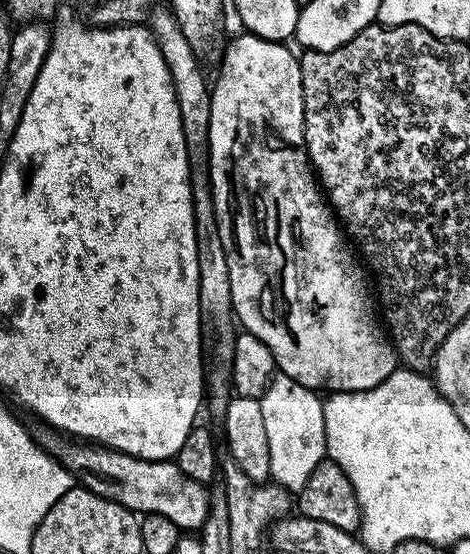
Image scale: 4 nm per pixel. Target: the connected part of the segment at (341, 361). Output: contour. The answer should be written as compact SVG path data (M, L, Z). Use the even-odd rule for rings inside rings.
M243 32L241 36L242 37L236 38L235 41L227 47L226 54L222 57L222 66L218 69L218 82L213 82L210 91L210 106L212 107L212 115L210 116L210 194L214 197L216 223L220 227L220 243L224 243L224 255L228 255L228 279L232 279L232 303L234 304L234 315L237 324L241 326L245 332L256 335L256 339L260 339L264 342L268 347L268 351L272 351L275 366L277 366L281 372L289 375L292 379L296 379L296 383L300 383L304 387L308 387L315 391L323 391L322 389L326 389L325 391L333 391L335 393L355 393L356 391L371 389L380 383L384 383L384 379L388 379L388 375L392 375L392 371L399 368L400 362L398 360L398 352L394 350L394 343L390 340L387 330L380 320L380 313L376 308L376 297L372 292L371 278L368 276L367 270L360 264L355 250L344 240L344 233L340 228L340 222L338 218L334 216L327 198L324 196L323 190L316 180L316 174L310 163L310 156L306 154L306 136L304 135L304 95L302 94L302 62L296 56L296 53L294 57L293 51L289 49L291 47L289 44L281 41L269 41L263 37L256 36L254 33Z

